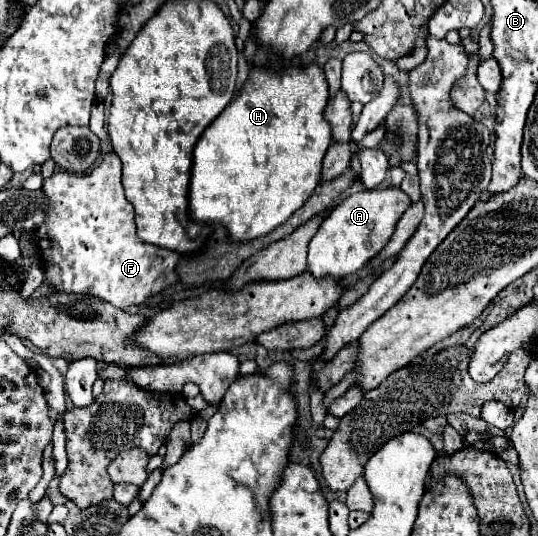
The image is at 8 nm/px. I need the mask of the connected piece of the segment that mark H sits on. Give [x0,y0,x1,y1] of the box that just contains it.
[189,63,331,241]

